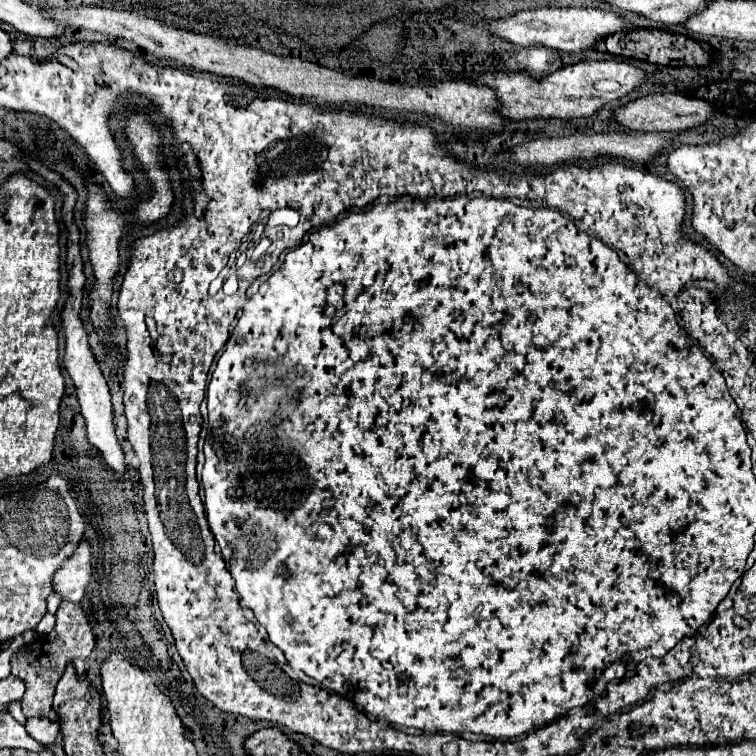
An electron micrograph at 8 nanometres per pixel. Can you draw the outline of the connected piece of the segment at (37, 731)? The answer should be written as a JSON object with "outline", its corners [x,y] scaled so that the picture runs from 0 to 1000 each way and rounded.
{"outline":[[[37,951],[34,954],[34,967],[42,978],[61,983],[61,985],[71,985],[74,975],[77,975],[77,956],[66,954],[66,951]]]}

